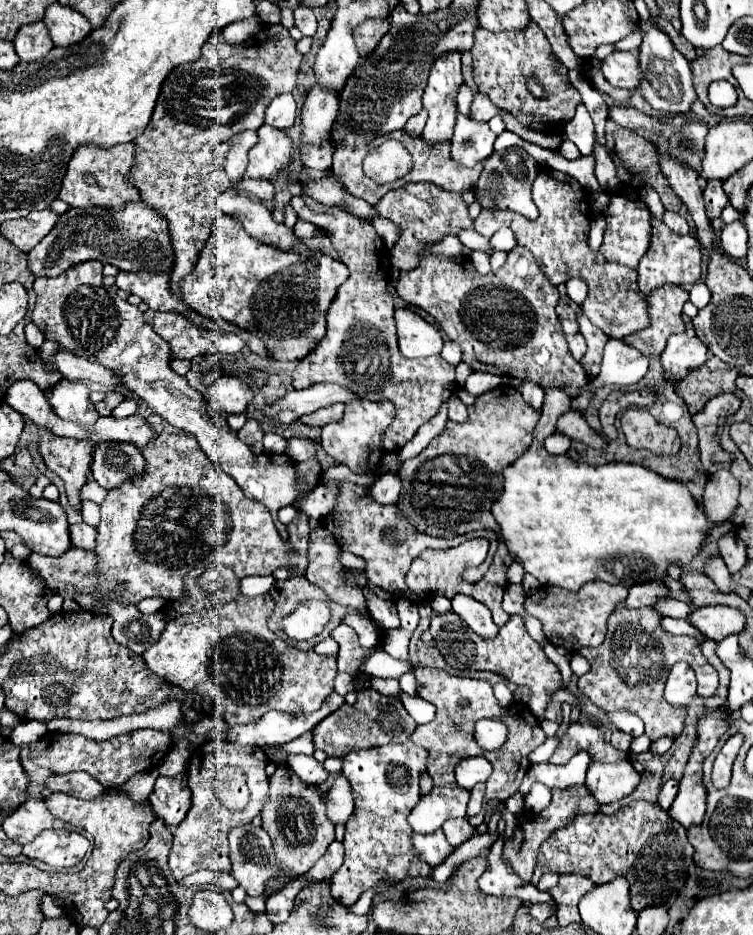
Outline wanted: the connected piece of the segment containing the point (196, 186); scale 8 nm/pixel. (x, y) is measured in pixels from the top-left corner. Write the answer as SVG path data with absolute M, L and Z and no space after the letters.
M265 24L263 30L259 30L251 38L251 44L249 42L227 44L223 40L223 32L219 30L205 42L197 62L181 64L163 82L163 92L159 94L159 102L157 102L157 114L153 114L145 132L135 138L137 152L135 152L135 164L131 166L131 172L129 172L129 182L137 186L141 192L141 198L155 212L163 214L169 222L171 244L177 256L175 268L171 272L171 292L175 296L181 298L179 282L183 276L187 276L193 270L201 248L211 236L213 220L221 216L221 210L217 208L215 200L223 190L221 186L225 184L225 174L221 168L213 164L215 146L237 132L261 128L265 120L263 112L269 106L269 102L275 96L283 92L291 92L295 88L301 60L303 60L303 54L297 52L295 40L291 38L289 30L283 28L281 24Z

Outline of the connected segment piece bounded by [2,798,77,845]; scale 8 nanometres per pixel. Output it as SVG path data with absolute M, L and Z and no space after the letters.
M29 798L21 804L11 816L4 820L2 827L6 835L20 845L31 842L46 829L77 830L75 826L55 818L47 810L45 802L37 798Z

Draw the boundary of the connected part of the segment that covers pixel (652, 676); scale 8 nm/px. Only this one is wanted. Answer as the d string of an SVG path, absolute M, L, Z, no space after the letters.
M625 602L615 606L611 618L607 620L607 636L605 642L597 648L581 648L577 654L589 660L589 674L579 678L579 692L589 702L597 704L603 710L631 710L639 714L645 722L647 736L651 740L659 740L663 736L677 738L683 730L683 722L687 716L685 708L675 708L663 698L663 688L671 666L679 660L685 660L697 676L697 694L713 696L719 678L715 668L703 658L697 640L689 636L673 636L659 626L661 618L651 608L627 608Z

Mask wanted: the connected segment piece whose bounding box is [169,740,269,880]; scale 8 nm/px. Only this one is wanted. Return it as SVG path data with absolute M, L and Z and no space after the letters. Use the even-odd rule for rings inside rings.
M209 740L203 742L193 750L193 756L189 760L187 768L187 782L191 788L191 812L187 812L187 818L175 826L173 832L173 848L169 852L169 870L175 880L183 880L185 876L197 872L197 870L217 870L217 872L231 872L231 860L229 860L229 842L227 834L229 828L249 824L263 808L263 798L269 792L265 764L269 758L261 748L249 748L249 746L235 746L223 740ZM241 764L245 768L247 786L251 790L251 800L241 812L227 810L213 792L213 780L215 780L215 768L213 766L233 766Z

